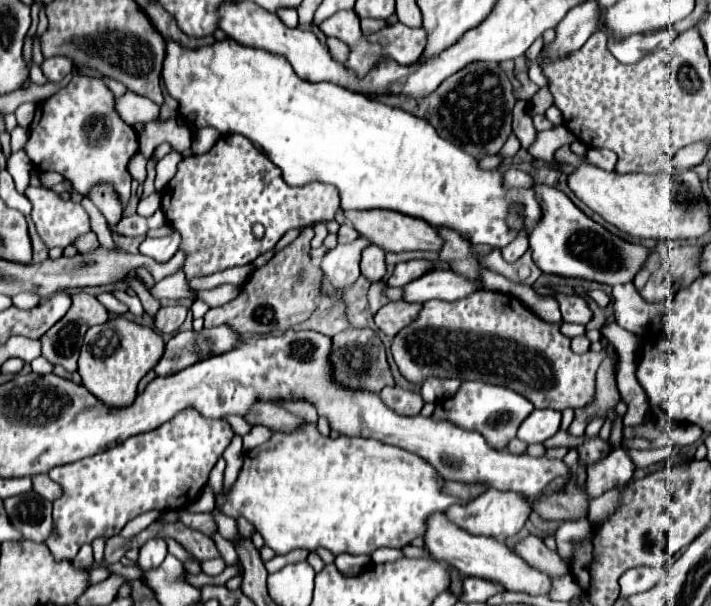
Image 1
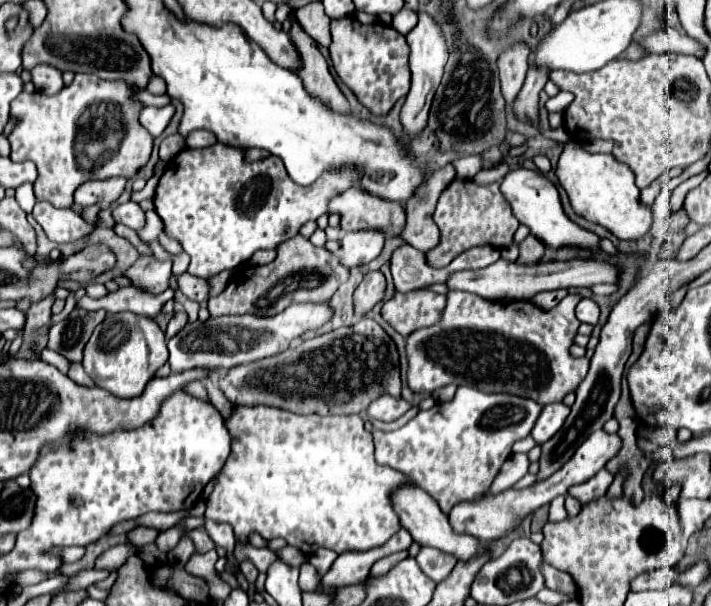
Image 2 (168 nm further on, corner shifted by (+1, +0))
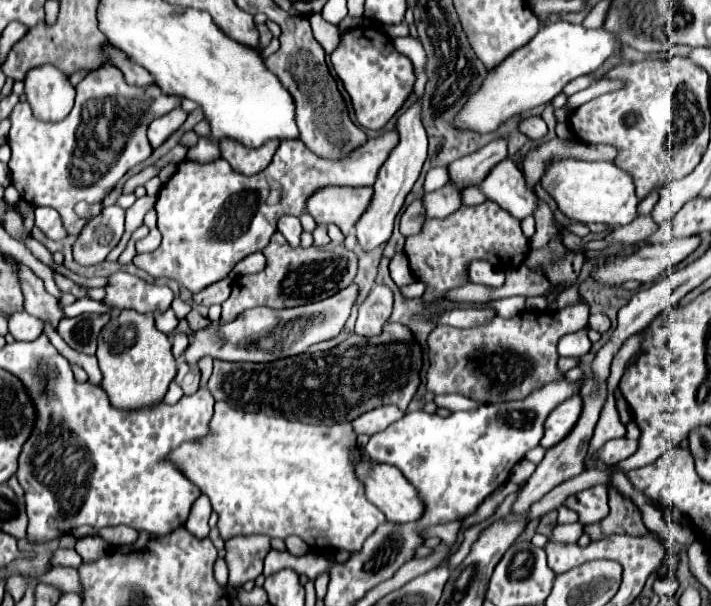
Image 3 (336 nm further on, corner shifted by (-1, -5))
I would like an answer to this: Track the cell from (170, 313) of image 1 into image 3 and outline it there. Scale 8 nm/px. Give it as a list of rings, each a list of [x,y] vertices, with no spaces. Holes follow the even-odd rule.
[[[174,333],[172,335],[172,353],[174,353],[174,357],[176,359],[180,359],[182,357],[182,353],[184,353],[184,349],[188,347],[188,337],[184,335],[184,333]]]

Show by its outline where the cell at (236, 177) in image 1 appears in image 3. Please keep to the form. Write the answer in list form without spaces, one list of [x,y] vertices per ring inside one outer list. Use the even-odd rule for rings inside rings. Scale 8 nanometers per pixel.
[[[384,131],[382,135],[368,139],[346,159],[328,161],[312,155],[312,151],[296,139],[282,141],[272,163],[250,177],[234,171],[224,159],[204,165],[182,161],[172,179],[160,189],[156,203],[156,225],[162,233],[162,245],[152,253],[136,255],[134,265],[152,277],[174,279],[192,293],[198,293],[224,279],[232,267],[250,253],[262,251],[274,235],[280,215],[300,217],[304,213],[304,201],[316,187],[370,187],[396,143],[398,131]],[[274,191],[278,191],[276,201],[270,199]]]

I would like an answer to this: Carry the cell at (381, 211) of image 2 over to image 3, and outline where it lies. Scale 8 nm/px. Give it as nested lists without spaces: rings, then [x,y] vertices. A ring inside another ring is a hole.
[[[320,187],[306,201],[306,211],[316,223],[338,225],[344,235],[366,211],[372,197],[372,187]]]

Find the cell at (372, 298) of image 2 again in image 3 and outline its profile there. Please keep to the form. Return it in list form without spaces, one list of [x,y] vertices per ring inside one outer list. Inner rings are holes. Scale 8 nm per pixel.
[[[374,285],[368,297],[358,307],[356,335],[374,337],[382,333],[382,327],[388,323],[392,313],[392,291],[386,285]]]

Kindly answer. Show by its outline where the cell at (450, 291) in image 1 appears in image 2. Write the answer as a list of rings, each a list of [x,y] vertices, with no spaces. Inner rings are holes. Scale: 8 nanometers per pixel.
[[[498,260],[494,266],[486,270],[472,270],[472,272],[454,272],[446,280],[448,290],[464,290],[472,292],[480,298],[516,298],[516,300],[530,300],[540,292],[550,292],[558,288],[580,288],[592,286],[600,282],[616,282],[618,272],[614,266],[598,262],[598,260],[574,260],[574,262],[550,262],[550,264],[536,264],[536,266],[518,266],[508,260]]]

